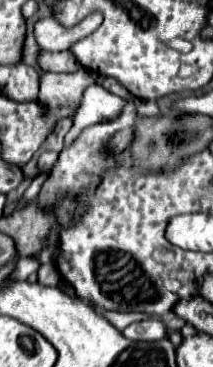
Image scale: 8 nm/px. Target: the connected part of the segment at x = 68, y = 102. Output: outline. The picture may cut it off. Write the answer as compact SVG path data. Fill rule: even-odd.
M78 69L74 73L46 73L40 77L40 103L48 107L78 109L80 99L88 85L96 81L96 73L90 69Z

